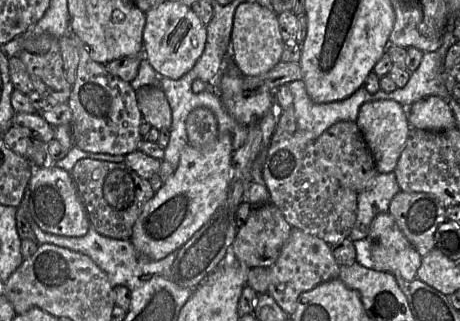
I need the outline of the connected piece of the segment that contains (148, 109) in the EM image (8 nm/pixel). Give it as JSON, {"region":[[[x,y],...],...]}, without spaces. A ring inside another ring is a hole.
{"region":[[[147,85],[137,89],[137,101],[143,118],[159,131],[168,132],[172,111],[161,87]]]}

